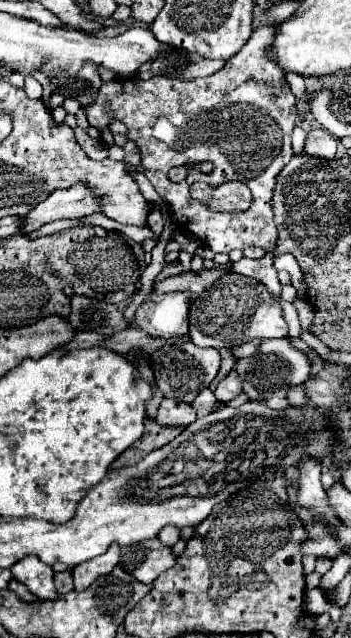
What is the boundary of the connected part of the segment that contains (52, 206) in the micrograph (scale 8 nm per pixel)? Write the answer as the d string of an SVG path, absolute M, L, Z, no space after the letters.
M78 181L68 189L50 193L48 199L44 199L40 205L36 205L24 217L26 219L24 231L30 233L30 231L42 227L44 223L50 223L56 219L80 219L80 217L88 217L88 215L100 213L100 211L102 211L102 203L98 201L98 197L94 197L94 193L90 193L90 187L84 181Z

